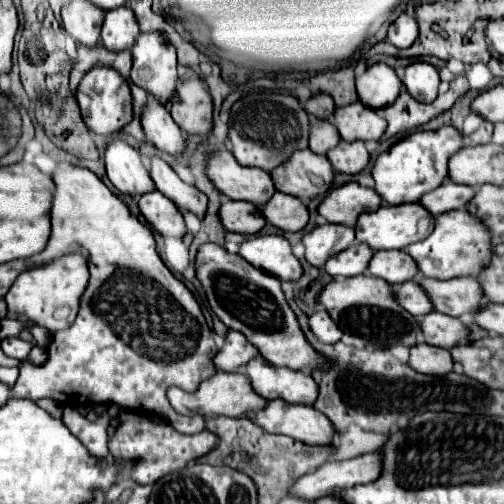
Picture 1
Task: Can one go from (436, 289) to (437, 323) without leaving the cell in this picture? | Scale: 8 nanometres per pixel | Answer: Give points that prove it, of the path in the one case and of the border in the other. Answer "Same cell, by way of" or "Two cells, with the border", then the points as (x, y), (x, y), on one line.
Two cells, with the border (434, 311), (442, 312), (443, 314), (448, 314), (449, 316), (458, 318), (458, 320), (461, 320), (462, 322)

